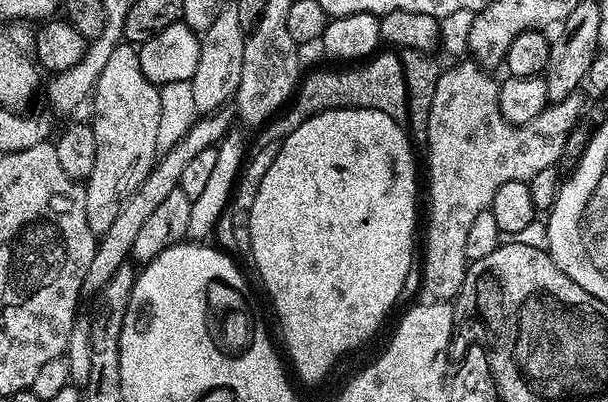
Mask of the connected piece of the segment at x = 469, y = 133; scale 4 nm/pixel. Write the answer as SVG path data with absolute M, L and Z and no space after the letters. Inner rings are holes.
M466 60L467 62L459 62L456 66L451 66L442 71L437 80L437 92L433 92L433 108L429 108L429 132L425 149L427 149L427 186L431 189L431 207L427 210L427 247L422 247L421 258L423 254L423 286L428 290L430 297L435 300L454 300L459 294L461 284L467 275L468 260L465 256L465 239L469 233L469 227L472 226L477 212L488 209L490 207L493 196L497 192L497 188L501 188L501 184L509 184L509 180L517 180L518 182L530 182L533 176L537 176L537 172L543 171L545 168L555 166L558 158L562 156L563 149L567 146L567 141L571 138L571 133L575 130L575 125L579 122L579 117L583 114L583 93L582 89L573 91L569 96L565 96L565 100L550 103L541 112L541 116L533 116L533 120L529 120L529 124L509 124L509 120L505 120L505 116L501 116L501 104L499 103L499 82L491 79L486 69L480 66L474 60Z

